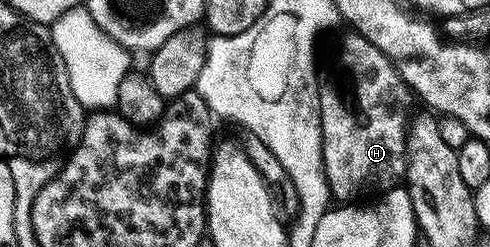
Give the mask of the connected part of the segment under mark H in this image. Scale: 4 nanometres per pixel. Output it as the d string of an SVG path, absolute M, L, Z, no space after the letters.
M347 31L339 45L335 66L319 87L319 114L323 136L323 170L332 198L339 203L355 203L372 195L382 195L396 188L407 176L407 132L412 120L411 104L417 98L390 61L369 39Z

